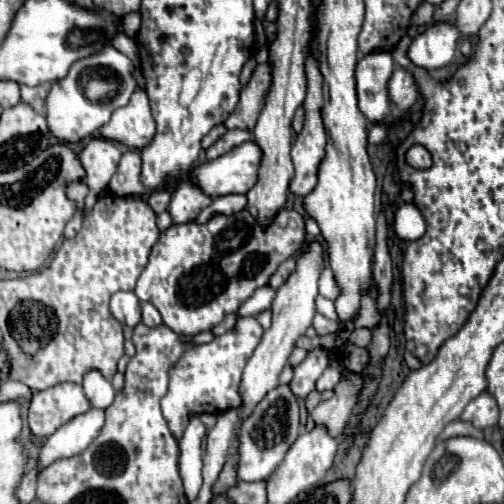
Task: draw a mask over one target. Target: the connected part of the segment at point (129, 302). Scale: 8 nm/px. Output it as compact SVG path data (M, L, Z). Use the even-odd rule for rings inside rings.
M117 292L111 296L111 314L127 324L127 326L135 326L141 320L141 302L135 296L135 292Z

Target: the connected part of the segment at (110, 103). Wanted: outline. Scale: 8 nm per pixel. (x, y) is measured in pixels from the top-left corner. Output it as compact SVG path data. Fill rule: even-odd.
M103 48L99 56L77 60L63 80L57 80L47 96L47 122L51 132L63 142L79 142L105 126L113 110L125 106L135 92L131 60L115 48Z

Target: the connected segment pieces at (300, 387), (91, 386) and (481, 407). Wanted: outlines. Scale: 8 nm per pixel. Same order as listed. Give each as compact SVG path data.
M313 348L309 356L299 366L293 368L293 380L289 386L297 398L305 398L315 390L315 382L329 366L329 358L331 358L331 352L327 352L325 348Z
M89 370L85 376L83 376L83 390L85 390L85 396L89 398L89 402L95 406L95 408L109 408L113 404L113 398L115 398L115 390L111 386L111 380L107 380L99 370Z
M485 390L467 404L467 408L461 414L461 420L471 420L477 428L495 426L499 420L499 406L495 398Z

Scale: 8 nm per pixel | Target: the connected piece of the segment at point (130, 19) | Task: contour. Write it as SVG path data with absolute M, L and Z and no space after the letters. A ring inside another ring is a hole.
M129 12L123 16L123 28L125 28L125 34L135 38L137 30L139 30L139 22L141 22L141 16L139 12Z

